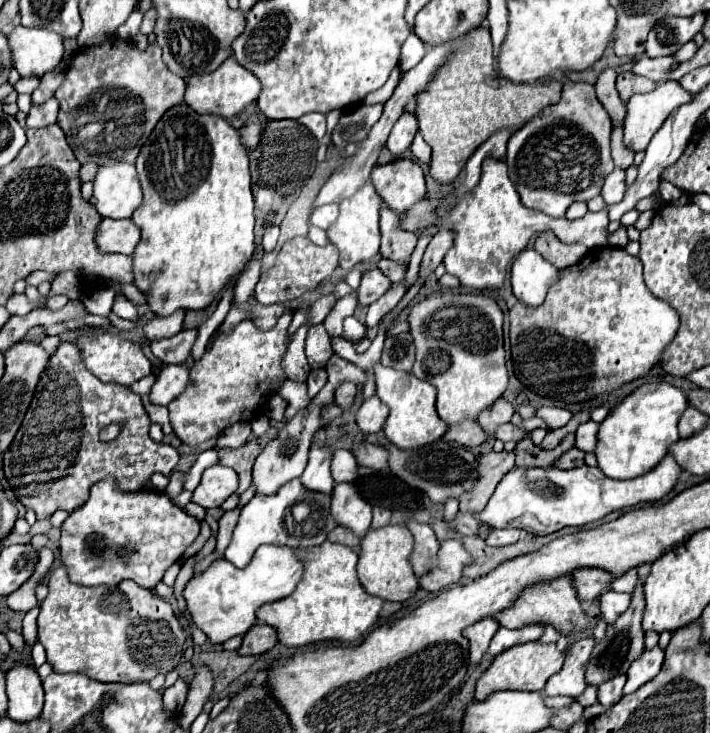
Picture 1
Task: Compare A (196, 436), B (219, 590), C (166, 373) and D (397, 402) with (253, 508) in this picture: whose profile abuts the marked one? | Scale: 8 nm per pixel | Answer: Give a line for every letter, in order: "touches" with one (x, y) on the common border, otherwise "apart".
A: apart
B: touches (255, 551)
C: apart
D: apart

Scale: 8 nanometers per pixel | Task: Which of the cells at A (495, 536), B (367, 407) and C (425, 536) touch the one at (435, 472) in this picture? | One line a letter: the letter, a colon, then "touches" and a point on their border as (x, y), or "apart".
A: apart
B: touches (372, 433)
C: apart

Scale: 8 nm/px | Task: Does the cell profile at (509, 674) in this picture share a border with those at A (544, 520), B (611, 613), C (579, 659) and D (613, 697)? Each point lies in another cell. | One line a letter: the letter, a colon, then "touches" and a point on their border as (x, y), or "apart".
A: apart
B: apart
C: touches (555, 673)
D: apart

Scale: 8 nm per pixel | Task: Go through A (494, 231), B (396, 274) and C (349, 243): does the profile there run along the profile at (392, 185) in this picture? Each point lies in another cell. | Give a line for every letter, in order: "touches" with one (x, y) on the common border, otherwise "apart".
A: touches (412, 206)
B: apart
C: touches (375, 191)

